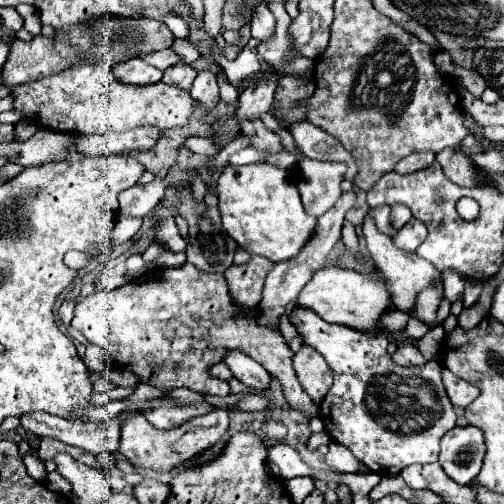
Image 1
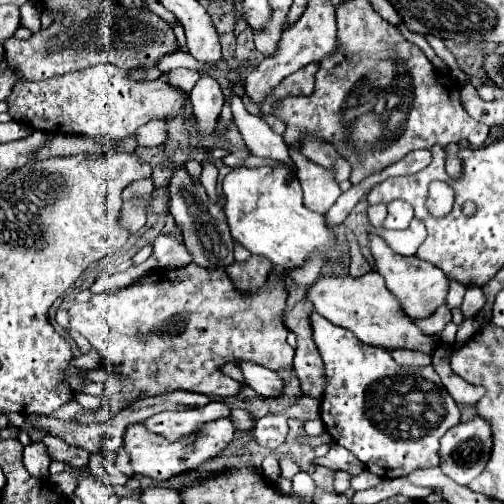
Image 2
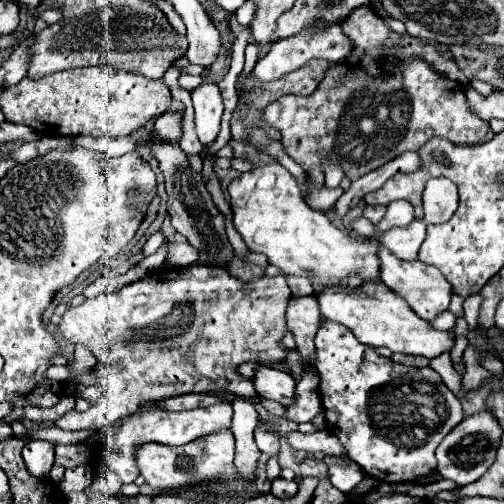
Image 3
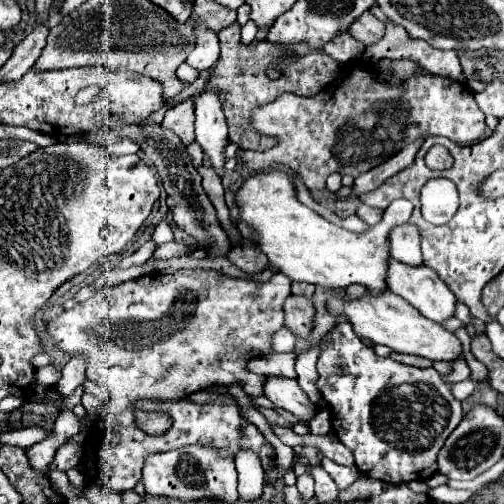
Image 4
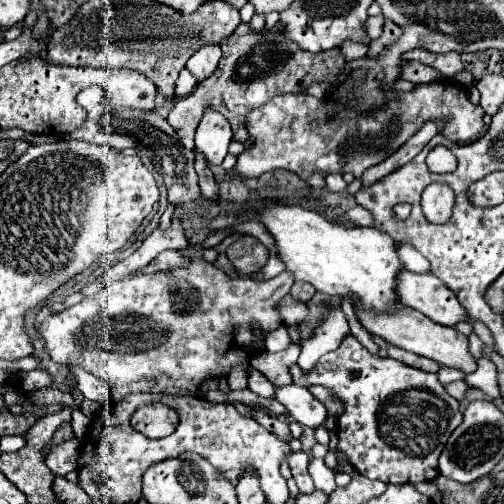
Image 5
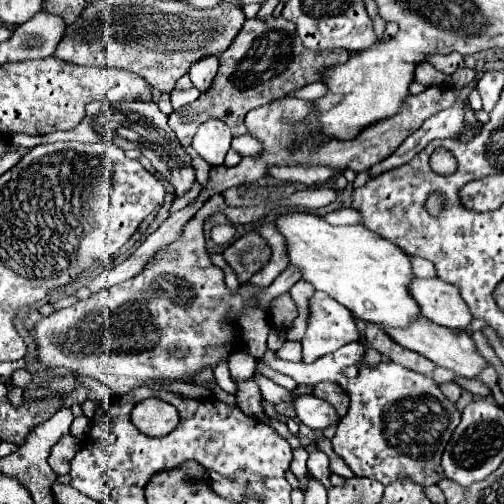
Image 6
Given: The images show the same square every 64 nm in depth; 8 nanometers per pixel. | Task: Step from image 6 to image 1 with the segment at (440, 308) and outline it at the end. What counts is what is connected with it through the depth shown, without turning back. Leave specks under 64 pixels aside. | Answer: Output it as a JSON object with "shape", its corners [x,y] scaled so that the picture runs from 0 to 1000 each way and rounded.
{"shape":[[[738,429],[726,433],[722,440],[722,468],[726,468],[726,488],[730,488],[730,500],[746,524],[746,532],[766,548],[770,563],[774,563],[774,583],[778,583],[778,599],[782,607],[794,615],[794,619],[806,619],[806,623],[817,623],[821,619],[821,607],[825,607],[825,591],[829,583],[857,567],[857,563],[877,563],[877,548],[873,540],[841,512],[833,512],[829,504],[806,504],[802,496],[790,496],[782,492],[782,480],[774,468],[758,464],[746,456],[742,440],[738,440]]]}

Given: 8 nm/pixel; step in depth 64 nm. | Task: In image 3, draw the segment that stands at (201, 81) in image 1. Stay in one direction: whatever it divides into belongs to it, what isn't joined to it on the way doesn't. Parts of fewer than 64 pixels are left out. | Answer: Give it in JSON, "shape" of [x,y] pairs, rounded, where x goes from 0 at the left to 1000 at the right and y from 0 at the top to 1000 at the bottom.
{"shape":[[[397,167],[381,179],[381,202],[389,218],[389,270],[405,290],[421,290],[437,266],[437,234],[444,222],[440,190],[429,167]]]}

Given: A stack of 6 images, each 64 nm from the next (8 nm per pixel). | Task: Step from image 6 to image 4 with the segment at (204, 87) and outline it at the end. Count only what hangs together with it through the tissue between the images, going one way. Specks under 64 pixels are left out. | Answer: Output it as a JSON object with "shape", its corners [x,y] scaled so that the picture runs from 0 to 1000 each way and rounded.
{"shape":[[[393,44],[389,48],[389,95],[377,103],[369,123],[393,143],[409,143],[429,127],[433,115],[437,115],[433,71]]]}

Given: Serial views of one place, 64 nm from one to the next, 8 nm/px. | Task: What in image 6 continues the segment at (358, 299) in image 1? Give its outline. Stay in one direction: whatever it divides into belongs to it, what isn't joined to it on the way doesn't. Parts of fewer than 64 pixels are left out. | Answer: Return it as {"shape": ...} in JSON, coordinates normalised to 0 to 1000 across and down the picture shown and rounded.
{"shape":[[[829,631],[825,639],[813,643],[813,651],[806,655],[786,655],[786,651],[766,651],[766,659],[802,690],[829,698],[845,710],[853,710],[865,726],[889,730],[909,746],[921,750],[944,750],[956,742],[956,734],[968,726],[968,718],[948,702],[944,683],[937,675],[933,663],[925,663],[921,655],[893,655],[893,651],[877,651],[857,643],[849,631]]]}

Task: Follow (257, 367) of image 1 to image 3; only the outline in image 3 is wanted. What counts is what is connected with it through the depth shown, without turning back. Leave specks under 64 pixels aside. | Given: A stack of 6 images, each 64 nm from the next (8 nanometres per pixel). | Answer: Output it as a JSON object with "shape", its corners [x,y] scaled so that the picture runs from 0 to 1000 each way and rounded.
{"shape":[[[512,730],[508,746],[500,750],[508,762],[508,778],[516,790],[544,794],[560,806],[579,806],[587,794],[587,758],[575,742],[540,734],[540,730]]]}

